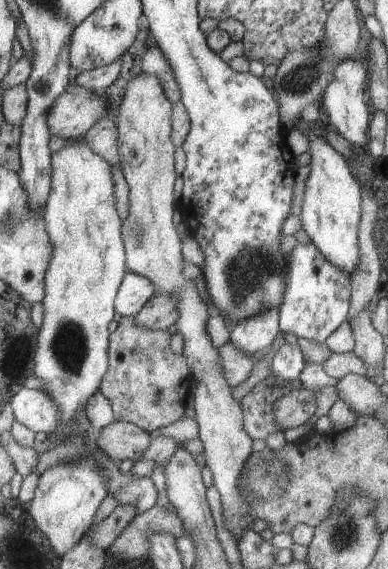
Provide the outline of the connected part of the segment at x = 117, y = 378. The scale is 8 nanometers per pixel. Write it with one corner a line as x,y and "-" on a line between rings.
133,316
121,318
110,336
109,372
100,386
100,391
111,401
117,421
136,424
147,432
153,432
185,417
193,370
183,353
175,354
171,350
171,335
172,331
141,328

